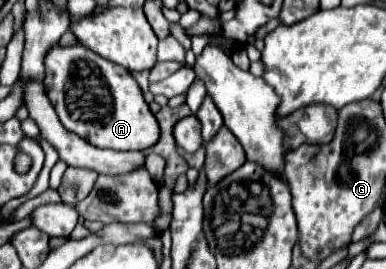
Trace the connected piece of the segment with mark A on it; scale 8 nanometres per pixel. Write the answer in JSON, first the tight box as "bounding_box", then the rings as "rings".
{"bounding_box":[46,46,160,150],"rings":[[[54,46],[46,58],[46,94],[66,130],[78,134],[92,146],[108,150],[146,150],[160,140],[160,126],[150,112],[140,86],[128,70],[112,64],[86,46]]]}

